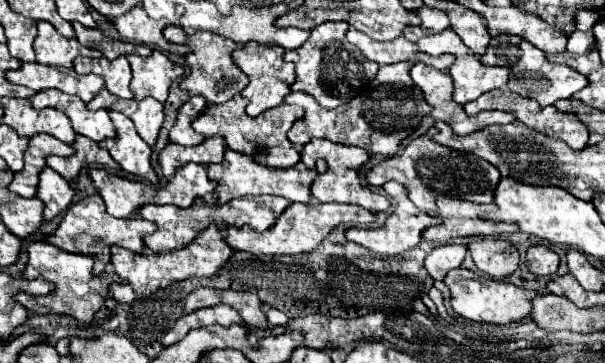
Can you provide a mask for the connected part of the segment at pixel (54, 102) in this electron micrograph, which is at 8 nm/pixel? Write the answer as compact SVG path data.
M41 90L37 92L33 98L29 98L35 110L41 108L57 108L61 112L65 112L73 124L73 130L81 136L87 136L95 142L101 142L105 138L115 138L115 126L109 118L109 114L105 110L97 110L97 112L89 112L87 106L79 100L73 98L65 92L59 90Z

